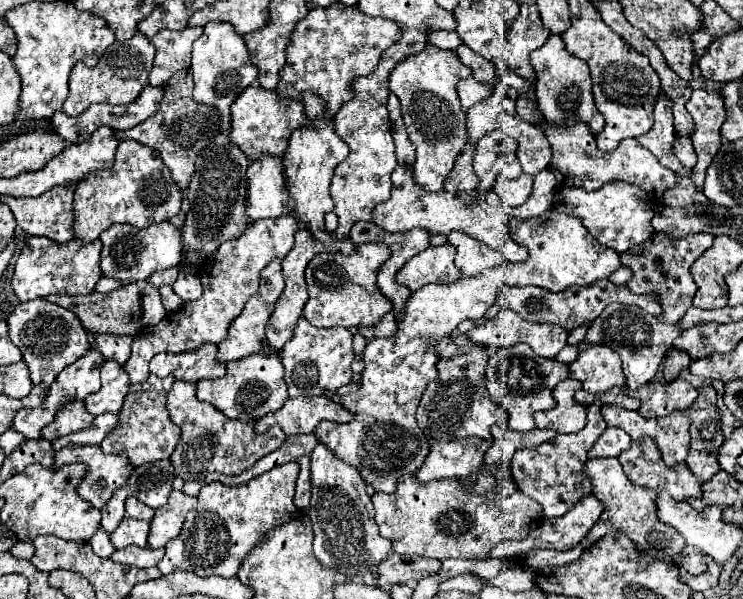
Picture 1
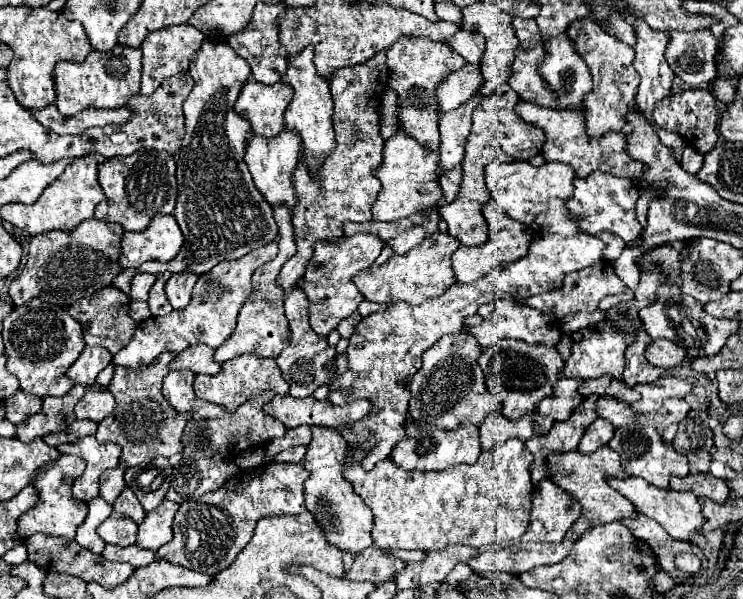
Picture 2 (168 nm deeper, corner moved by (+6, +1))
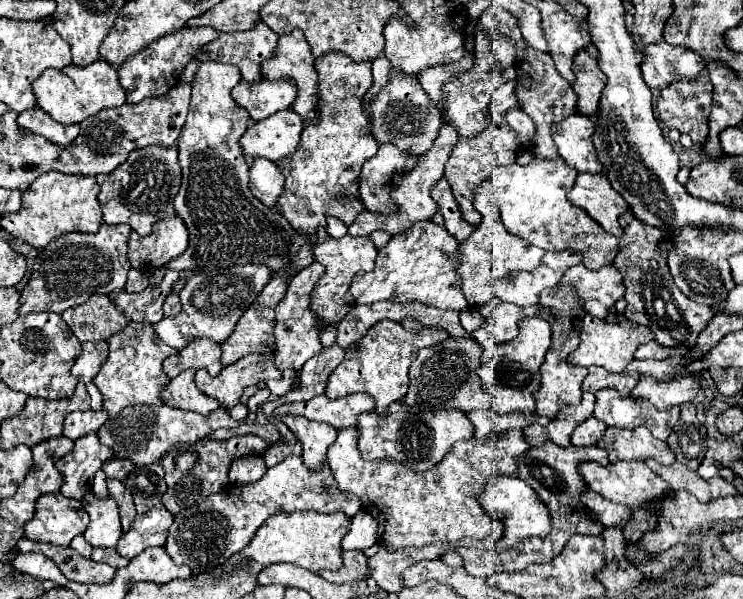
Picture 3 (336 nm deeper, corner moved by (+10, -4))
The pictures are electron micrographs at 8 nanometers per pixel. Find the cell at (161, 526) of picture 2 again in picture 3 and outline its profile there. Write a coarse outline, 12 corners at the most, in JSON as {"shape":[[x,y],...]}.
{"shape":[[156,505],[136,515],[116,551],[132,559],[166,543],[172,513]]}

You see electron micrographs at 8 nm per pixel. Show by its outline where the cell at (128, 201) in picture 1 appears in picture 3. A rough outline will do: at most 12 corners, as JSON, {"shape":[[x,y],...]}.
{"shape":[[144,147],[98,175],[110,225],[172,217],[178,147]]}

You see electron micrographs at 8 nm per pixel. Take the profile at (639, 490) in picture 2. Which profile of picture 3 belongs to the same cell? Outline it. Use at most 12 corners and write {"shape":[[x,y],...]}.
{"shape":[[584,461],[592,491],[624,505],[656,503],[668,493],[644,461]]}

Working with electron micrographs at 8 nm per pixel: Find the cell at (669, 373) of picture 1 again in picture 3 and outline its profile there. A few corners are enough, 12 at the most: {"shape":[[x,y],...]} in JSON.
{"shape":[[656,341],[638,347],[636,359],[668,359],[672,347],[660,347]]}

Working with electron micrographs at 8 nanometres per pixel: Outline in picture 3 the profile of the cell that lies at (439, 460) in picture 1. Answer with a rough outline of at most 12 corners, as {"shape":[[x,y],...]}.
{"shape":[[390,403],[358,419],[362,459],[440,463],[474,425],[462,411]]}

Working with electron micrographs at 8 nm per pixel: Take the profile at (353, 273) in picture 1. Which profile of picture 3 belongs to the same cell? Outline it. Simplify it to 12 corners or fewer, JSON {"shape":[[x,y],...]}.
{"shape":[[316,229],[314,257],[326,267],[312,309],[340,323],[356,305],[348,293],[358,271],[372,271],[370,237],[334,239]]}

